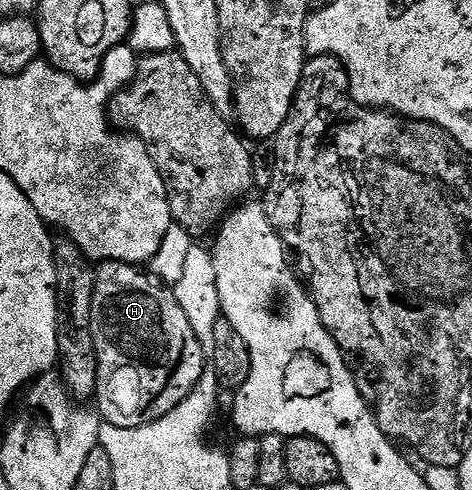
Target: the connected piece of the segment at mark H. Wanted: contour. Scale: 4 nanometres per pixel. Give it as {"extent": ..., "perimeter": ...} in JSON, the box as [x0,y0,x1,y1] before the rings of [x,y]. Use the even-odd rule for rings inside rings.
{"extent":[92,262,208,429],"perimeter":[[[103,262],[94,276],[92,296],[92,340],[96,344],[98,388],[96,410],[106,426],[134,429],[150,425],[167,416],[192,392],[208,370],[208,354],[202,349],[184,308],[176,300],[173,289],[149,269],[128,262]]]}

